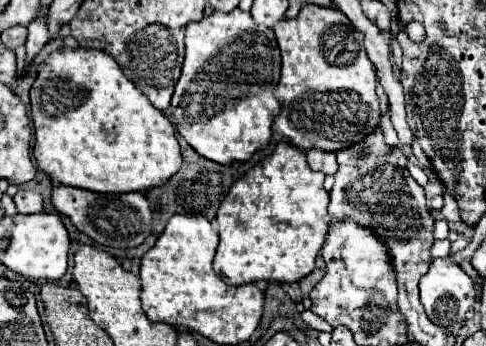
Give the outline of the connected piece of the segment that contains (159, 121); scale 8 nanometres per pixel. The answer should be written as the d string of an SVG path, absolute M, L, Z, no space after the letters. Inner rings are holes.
M82 46L52 52L38 66L36 80L30 88L30 102L36 136L34 158L38 168L58 184L104 194L146 192L148 188L162 186L182 164L174 124L150 104L150 100L124 76L122 68L106 52Z

